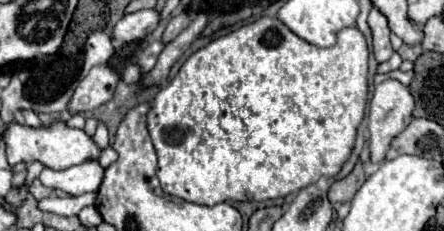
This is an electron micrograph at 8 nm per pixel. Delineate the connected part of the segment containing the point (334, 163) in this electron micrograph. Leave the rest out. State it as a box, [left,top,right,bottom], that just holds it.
[147,16,369,206]

